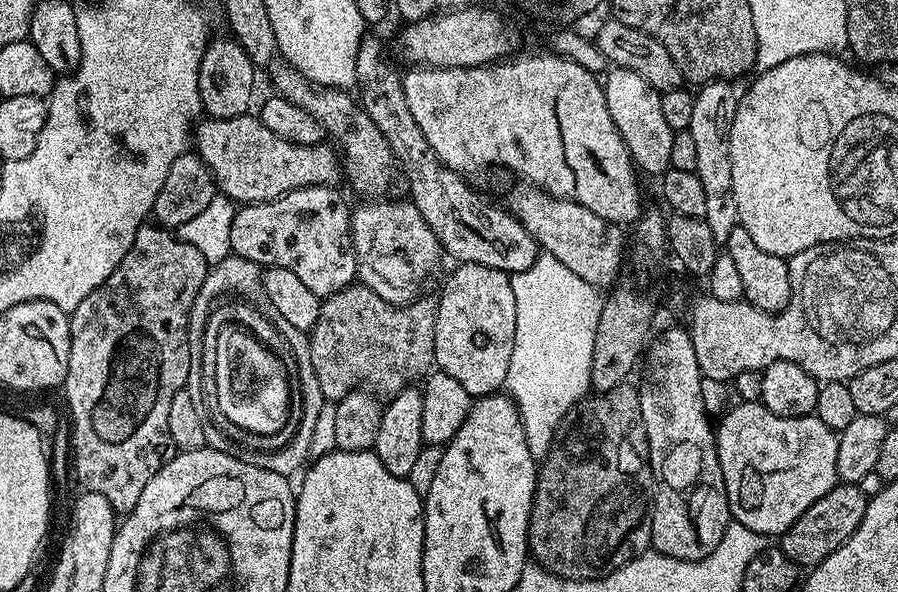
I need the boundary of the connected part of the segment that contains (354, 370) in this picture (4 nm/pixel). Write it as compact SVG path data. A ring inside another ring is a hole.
M353 282L347 288L343 288L341 292L336 292L332 296L327 297L320 305L320 313L318 314L318 322L312 328L308 341L310 342L310 356L314 362L314 370L318 374L318 382L322 386L322 394L325 401L335 402L346 398L346 394L364 389L380 398L391 398L396 396L404 388L413 387L417 383L416 379L427 377L430 369L434 364L434 322L436 321L436 300L428 297L428 294L421 295L419 300L413 300L410 304L391 304L382 298L378 298L378 294L374 294L374 290L364 287L359 282Z

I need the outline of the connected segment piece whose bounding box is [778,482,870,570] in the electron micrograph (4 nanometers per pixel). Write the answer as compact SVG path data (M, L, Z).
M840 482L829 492L822 494L822 498L818 498L818 502L814 502L814 506L810 506L810 510L806 510L806 514L802 514L802 518L798 518L798 522L794 522L794 526L790 526L790 530L779 537L778 546L786 554L786 558L790 558L804 570L811 570L830 558L830 554L834 554L838 546L845 544L854 530L858 530L862 514L866 514L870 496L862 489L860 484Z

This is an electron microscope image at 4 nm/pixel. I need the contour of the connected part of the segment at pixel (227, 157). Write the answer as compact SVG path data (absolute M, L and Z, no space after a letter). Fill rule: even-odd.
M256 114L234 118L201 119L194 128L194 151L202 158L202 162L206 162L217 189L240 206L277 200L299 188L323 184L332 186L337 183L335 180L339 181L342 176L342 157L331 143L302 146L286 142L286 138L278 138L274 130L266 130L266 126Z

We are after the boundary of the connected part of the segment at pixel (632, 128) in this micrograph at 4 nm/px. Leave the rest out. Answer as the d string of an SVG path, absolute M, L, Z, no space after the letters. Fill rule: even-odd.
M613 67L603 77L606 110L610 110L610 118L614 118L614 126L618 126L618 134L622 134L622 142L632 156L632 163L641 173L649 172L653 178L659 178L672 167L670 162L670 142L672 131L662 115L660 93L642 74L634 74L634 70Z

